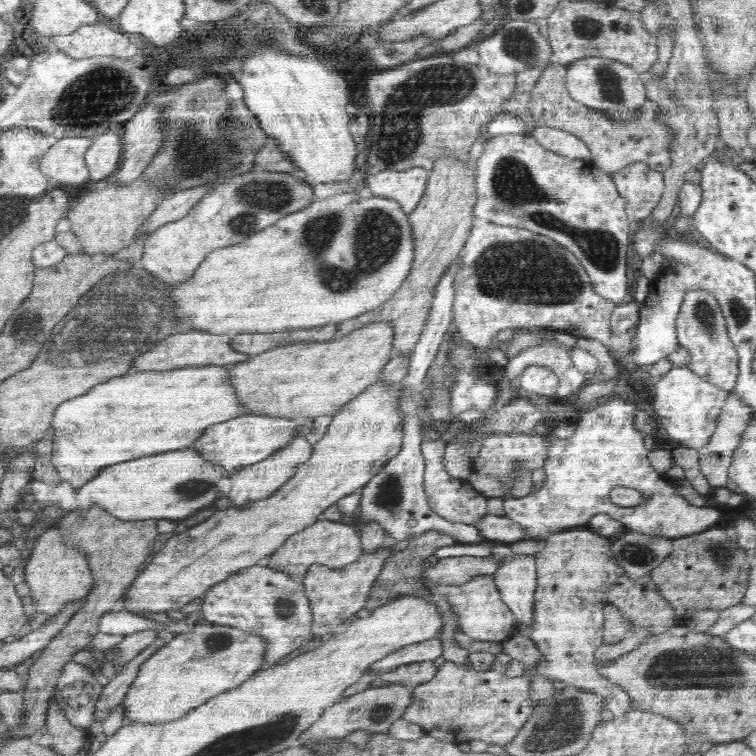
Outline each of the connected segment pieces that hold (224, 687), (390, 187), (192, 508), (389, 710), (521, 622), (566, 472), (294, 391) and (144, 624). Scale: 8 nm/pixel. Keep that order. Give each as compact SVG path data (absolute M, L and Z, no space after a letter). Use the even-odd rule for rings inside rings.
M197 625L188 633L176 635L156 654L144 661L123 704L125 723L161 724L183 718L193 708L213 696L240 686L264 668L266 641L262 636L222 625Z
M412 168L403 172L384 170L374 172L366 182L371 196L391 198L400 203L401 209L407 214L411 213L420 202L429 173L422 168Z
M190 448L143 456L138 460L107 466L99 474L100 476L93 476L90 482L86 482L79 489L74 489L66 481L48 484L35 478L28 489L38 502L58 506L68 512L88 510L95 504L120 520L176 520L186 518L218 499L220 491L216 483L220 478L228 477L228 472L221 466L204 460L201 454Z
M389 683L386 687L370 687L358 694L343 698L326 708L318 721L301 733L297 741L298 745L301 746L320 739L342 739L356 730L366 730L372 734L387 732L394 722L404 716L406 707L411 702L412 693L413 689L398 683Z
M488 542L491 546L491 555L499 562L494 573L496 589L500 592L504 604L515 615L520 631L527 634L527 630L534 622L534 594L537 586L537 568L535 565L535 555L515 554L508 544L498 542Z
M606 398L593 409L580 411L575 433L570 438L535 433L482 435L469 440L465 453L471 459L473 468L478 468L483 474L495 474L501 482L509 482L516 466L530 468L532 472L544 468L545 481L526 496L506 495L502 498L506 516L524 526L528 539L542 542L557 532L580 528L594 514L614 516L614 520L634 532L671 539L709 529L720 520L722 512L716 508L694 508L674 492L674 482L672 486L668 484L671 478L658 474L652 468L647 457L649 450L644 447L644 435L634 429L632 419L637 410L632 402L626 402L626 398ZM642 492L648 496L646 504L642 504Z
M372 322L340 340L332 338L330 342L320 342L320 344L279 346L270 352L250 356L250 360L242 364L235 363L230 370L230 381L232 381L230 384L236 392L238 402L243 406L243 414L292 419L333 414L336 409L350 402L352 398L356 398L358 394L379 380L380 371L393 355L392 339L393 326L389 322Z
M118 607L113 612L107 613L101 620L98 630L104 634L122 634L124 637L134 632L144 630L164 630L165 624L150 620L150 618L138 617Z

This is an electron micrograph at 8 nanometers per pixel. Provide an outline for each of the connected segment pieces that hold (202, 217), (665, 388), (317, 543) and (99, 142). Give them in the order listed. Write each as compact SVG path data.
M260 170L228 178L210 188L184 218L160 226L145 238L139 265L162 282L184 282L192 278L194 270L212 250L240 244L250 230L260 232L283 216L306 208L315 199L312 186L290 174Z
M673 366L654 385L655 400L649 406L651 414L656 412L654 423L664 428L669 438L677 440L684 447L699 449L706 445L716 428L721 406L730 392L700 379L687 366Z
M317 520L312 526L289 536L288 540L270 556L270 560L265 560L263 563L268 568L285 572L286 575L292 577L292 580L302 583L312 564L322 564L332 569L339 569L356 562L362 554L359 534L348 524L338 521Z
M118 128L93 139L85 154L91 183L94 182L94 185L98 186L116 174L119 168L118 164L121 162L122 148L123 144Z

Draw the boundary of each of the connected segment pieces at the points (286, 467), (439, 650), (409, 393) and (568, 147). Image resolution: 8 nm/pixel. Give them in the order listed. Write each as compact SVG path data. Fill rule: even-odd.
M298 433L286 446L273 452L264 460L242 467L237 470L231 479L231 489L227 493L232 501L232 505L243 507L246 503L256 502L268 498L274 491L277 491L293 474L299 464L304 464L311 454L313 446L308 443L308 439L302 433Z
M431 639L408 647L397 649L384 659L378 660L368 668L368 672L381 673L391 671L403 664L415 662L434 661L443 656L443 645L439 639Z
M462 252L440 277L432 297L432 306L419 341L411 352L406 377L401 381L399 390L398 410L401 414L401 427L403 439L399 453L384 463L384 466L361 488L359 502L362 522L375 522L379 524L391 539L412 540L418 538L423 532L434 530L453 536L458 543L484 544L484 538L475 525L454 523L432 510L428 504L424 490L423 480L425 472L425 458L421 453L422 433L420 433L420 395L422 387L426 384L426 375L440 344L444 342L446 332L450 330L453 322L452 304L454 302L454 280L456 272L460 270Z
M536 127L530 135L550 152L572 159L588 160L591 152L580 138L556 128Z

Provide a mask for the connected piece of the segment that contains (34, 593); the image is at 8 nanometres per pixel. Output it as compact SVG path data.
M55 525L41 533L34 543L34 548L25 565L25 582L30 587L29 595L36 613L58 617L61 611L84 599L92 587L91 569L88 568L87 556L77 548L65 546L65 540Z

